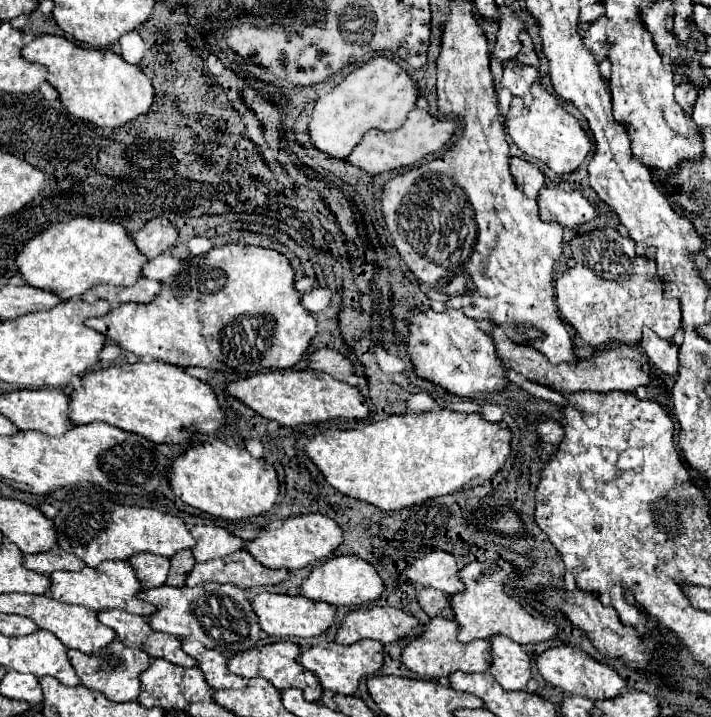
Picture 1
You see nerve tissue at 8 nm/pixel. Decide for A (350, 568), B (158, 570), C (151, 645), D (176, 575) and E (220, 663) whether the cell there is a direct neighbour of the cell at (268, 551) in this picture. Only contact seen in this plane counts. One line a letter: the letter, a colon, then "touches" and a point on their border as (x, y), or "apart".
A: touches (323, 561)
B: apart
C: apart
D: apart
E: apart

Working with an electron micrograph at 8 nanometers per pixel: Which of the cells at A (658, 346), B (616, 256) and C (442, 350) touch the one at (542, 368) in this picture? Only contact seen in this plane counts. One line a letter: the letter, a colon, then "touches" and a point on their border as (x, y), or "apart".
A: touches (646, 356)
B: touches (621, 345)
C: touches (496, 352)

